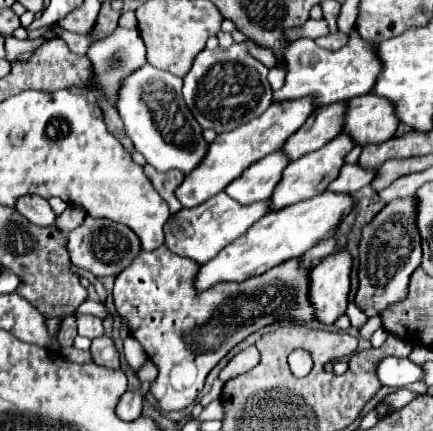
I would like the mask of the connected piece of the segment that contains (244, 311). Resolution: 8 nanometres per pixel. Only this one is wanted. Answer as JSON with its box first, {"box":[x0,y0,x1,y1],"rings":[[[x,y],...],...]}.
{"box":[114,245,314,411],"rings":[[[164,245],[156,251],[142,251],[114,281],[114,305],[122,319],[128,321],[130,335],[138,339],[144,347],[148,359],[158,367],[158,377],[150,387],[150,393],[158,401],[162,411],[180,411],[186,409],[206,381],[210,369],[242,339],[250,333],[258,331],[260,327],[274,323],[278,319],[312,319],[314,311],[308,301],[308,269],[300,269],[298,259],[290,259],[284,265],[278,265],[264,275],[252,277],[242,283],[218,283],[212,289],[198,293],[192,287],[192,279],[198,271],[198,263],[194,265],[192,259],[178,257],[170,253]]]}

